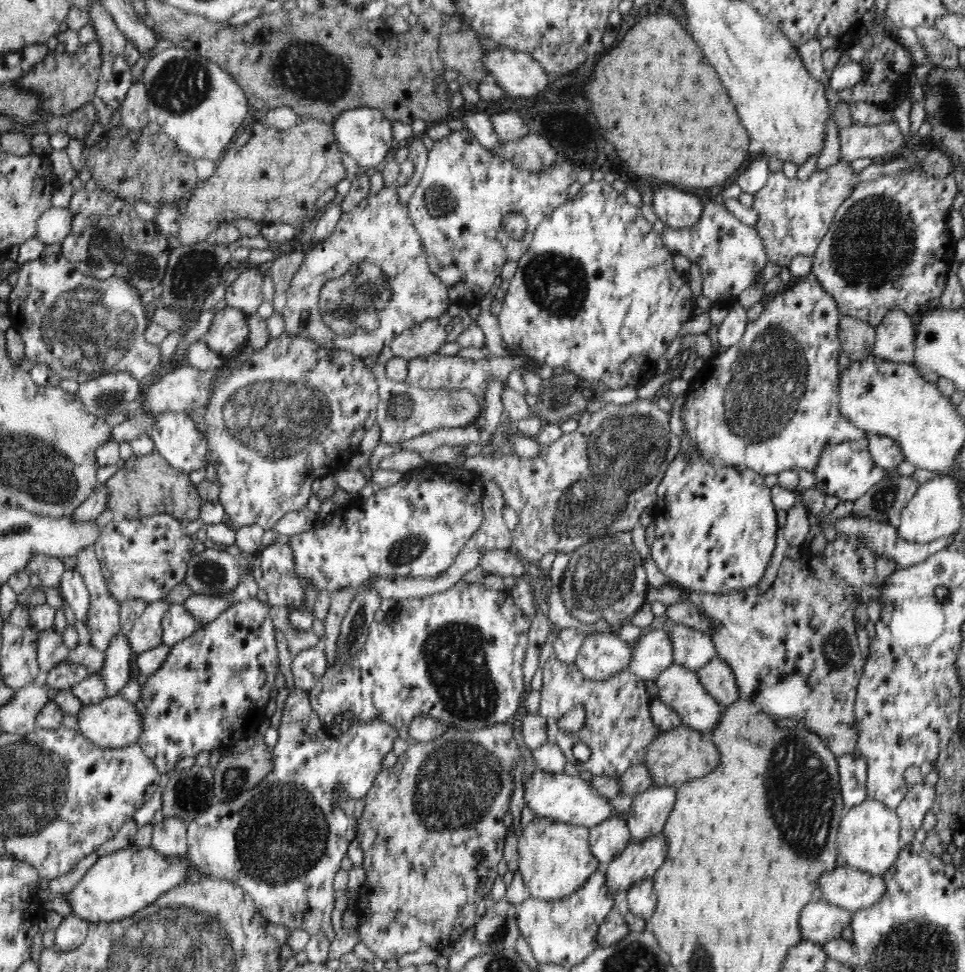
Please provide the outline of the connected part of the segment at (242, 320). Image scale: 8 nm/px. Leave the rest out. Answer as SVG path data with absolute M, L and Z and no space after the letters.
M226 305L216 311L208 332L202 338L223 359L234 359L248 344L247 316L244 311Z

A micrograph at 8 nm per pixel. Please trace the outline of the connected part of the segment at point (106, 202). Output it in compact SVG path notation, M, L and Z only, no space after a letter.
M85 189L74 192L68 209L73 214L72 228L61 243L60 252L76 270L100 280L111 276L125 278L142 293L152 290L162 282L171 248L168 247L167 237L157 229L154 221L142 221L132 204L100 189L92 192Z

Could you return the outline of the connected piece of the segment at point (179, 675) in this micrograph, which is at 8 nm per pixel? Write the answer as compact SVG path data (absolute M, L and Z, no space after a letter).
M249 597L232 604L216 620L170 647L166 662L158 672L148 676L138 702L134 702L142 718L142 734L138 736L137 744L142 747L144 755L154 761L160 774L170 774L182 758L195 757L199 752L223 746L233 747L242 738L256 732L256 724L239 722L246 722L246 718L258 720L260 712L266 710L272 684L280 674L276 646L276 630L268 603Z

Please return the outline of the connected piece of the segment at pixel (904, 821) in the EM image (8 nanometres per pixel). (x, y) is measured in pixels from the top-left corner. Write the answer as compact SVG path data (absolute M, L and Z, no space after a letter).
M929 783L915 784L907 790L904 800L895 808L900 821L900 840L902 845L914 842L916 832L922 826L924 816L931 811L936 789Z

